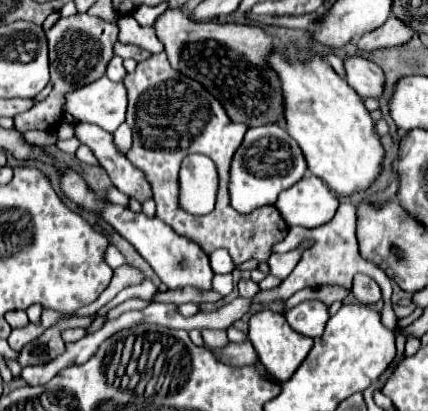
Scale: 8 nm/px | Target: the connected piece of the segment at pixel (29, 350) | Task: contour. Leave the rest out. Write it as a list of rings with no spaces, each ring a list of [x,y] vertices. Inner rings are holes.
[[[64,317],[58,323],[54,323],[52,327],[48,327],[38,339],[30,341],[18,357],[18,363],[22,367],[28,365],[42,365],[42,363],[50,363],[50,359],[56,359],[58,355],[62,355],[62,351],[66,351],[66,343],[62,339],[62,331],[64,329],[72,329],[72,327],[82,327],[84,323],[92,323],[94,317]]]

